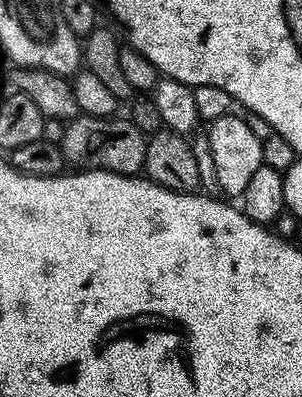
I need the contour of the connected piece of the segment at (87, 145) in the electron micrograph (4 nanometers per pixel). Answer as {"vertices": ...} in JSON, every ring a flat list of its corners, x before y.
{"vertices":[[78,115,65,126,61,153,66,162,78,170,102,169,108,173,137,175,145,168,146,134,140,133,128,119,117,115,90,117]]}

